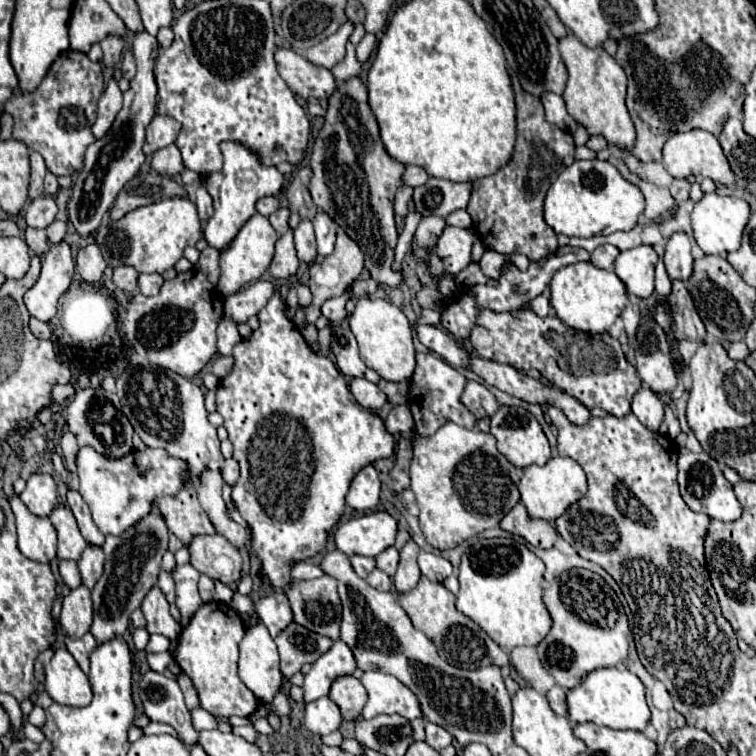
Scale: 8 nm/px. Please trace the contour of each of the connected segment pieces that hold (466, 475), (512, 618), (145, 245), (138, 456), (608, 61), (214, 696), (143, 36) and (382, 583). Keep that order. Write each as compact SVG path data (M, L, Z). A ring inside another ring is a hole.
M446 422L438 428L436 434L422 438L416 434L412 436L414 444L414 458L410 464L410 478L412 478L412 492L416 494L418 508L420 508L420 528L424 538L430 546L438 550L450 550L462 544L464 540L480 534L486 528L494 528L500 520L520 502L518 470L498 452L496 438L492 434L480 430L468 430L454 422Z
M510 536L478 540L464 552L458 568L460 592L456 596L456 608L472 618L500 648L512 650L516 646L538 646L552 628L552 618L542 602L542 578L544 562L534 552L530 552L524 542Z
M170 198L156 204L148 204L128 212L118 222L110 224L110 232L106 240L100 244L102 256L108 266L128 264L138 272L166 272L174 268L182 258L186 246L194 246L202 238L202 226L192 200L186 198Z
M80 448L78 452L78 476L80 496L88 504L92 518L102 534L120 536L126 528L136 524L150 512L152 500L164 494L176 494L184 482L186 462L170 458L164 450L146 448L146 452L130 452L122 460L108 460L96 454L92 448Z
M576 36L560 40L560 54L568 68L568 84L562 94L568 114L588 130L590 136L604 136L608 146L620 152L632 152L636 142L636 130L626 110L626 74L622 66L604 48L586 48Z
M206 602L190 618L188 626L180 632L178 648L174 660L188 674L198 690L200 704L212 716L250 716L260 700L240 682L236 662L238 662L238 644L244 638L244 622L236 610L222 602Z
M148 32L134 34L132 52L136 58L138 72L130 80L130 90L124 92L124 108L118 112L108 134L88 146L84 168L78 172L72 184L72 198L68 202L68 216L80 238L88 238L102 222L102 216L110 210L116 194L130 182L140 166L144 164L144 128L156 114L156 82L154 82L154 62L158 56L158 40Z
M374 568L374 570L368 574L366 582L368 582L372 588L376 588L376 590L382 590L382 592L390 590L390 586L392 586L392 580L390 580L390 576L388 576L388 574L384 574L384 572L382 572L382 570L378 570L378 568Z

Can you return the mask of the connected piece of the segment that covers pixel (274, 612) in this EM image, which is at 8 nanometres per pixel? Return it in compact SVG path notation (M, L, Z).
M274 590L272 594L258 600L256 612L262 618L268 632L272 634L272 638L276 638L292 622L292 610L290 610L288 598L282 590Z

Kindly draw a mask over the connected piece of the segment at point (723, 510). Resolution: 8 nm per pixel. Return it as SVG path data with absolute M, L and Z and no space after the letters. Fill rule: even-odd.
M680 448L678 454L678 484L680 484L680 494L684 498L684 502L688 504L690 510L694 512L704 512L714 520L722 520L722 522L734 522L740 518L742 514L742 506L736 500L734 492L732 492L732 484L722 476L722 472L718 470L716 462L706 454L694 454L688 448Z

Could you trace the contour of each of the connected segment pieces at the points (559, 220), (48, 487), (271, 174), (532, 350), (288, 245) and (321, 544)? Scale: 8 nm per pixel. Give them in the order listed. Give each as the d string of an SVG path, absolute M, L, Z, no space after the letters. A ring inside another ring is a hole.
M598 158L576 160L550 186L544 200L544 220L556 234L566 236L608 236L618 230L632 230L644 210L642 192L624 180L620 172Z
M32 474L26 482L26 490L20 494L20 500L26 504L26 508L40 516L46 518L50 516L52 508L56 506L58 492L56 492L56 482L48 474Z
M222 142L220 148L224 154L224 168L222 172L210 174L206 178L206 188L214 198L214 216L204 226L204 238L208 246L216 250L226 250L228 242L232 242L232 238L236 238L236 234L240 232L240 226L244 226L244 222L248 222L248 218L256 214L256 202L264 196L280 192L284 176L274 166L264 168L256 154L242 144Z
M480 310L470 334L470 344L482 358L510 364L524 372L536 368L544 380L548 380L558 390L564 390L564 394L576 398L588 408L598 406L616 418L632 412L632 394L636 394L636 390L642 386L636 368L626 360L618 338L610 336L608 332L588 334L572 330L570 326L564 326L560 318L540 318L532 310Z
M288 230L276 242L276 254L270 264L270 274L272 274L272 278L286 280L286 278L294 276L296 270L298 270L298 258L296 258L296 250L294 250L292 230Z
M278 290L270 298L270 302L258 312L258 320L260 320L258 330L254 330L250 338L244 338L242 342L238 342L234 346L234 368L232 368L232 372L226 378L220 380L220 386L216 390L216 406L218 406L218 412L222 414L222 418L224 418L224 426L228 430L228 438L234 444L234 458L240 464L240 478L238 478L238 482L232 488L232 500L234 500L238 512L242 514L242 518L248 522L248 526L252 530L252 540L250 540L248 550L250 550L252 556L260 558L260 562L262 562L260 578L264 580L264 586L284 588L284 586L288 586L292 582L292 574L290 572L292 572L292 566L296 562L314 558L316 554L320 554L326 548L330 530L338 524L340 516L344 514L344 508L346 508L344 498L348 494L348 488L350 488L352 478L364 466L372 464L374 460L390 458L394 454L394 438L392 438L392 434L388 434L384 430L384 422L380 420L380 416L376 412L370 412L370 410L362 408L354 400L352 392L348 390L348 382L344 380L344 376L340 374L340 370L336 368L336 364L328 356L322 356L322 354L316 354L316 352L310 350L310 346L302 338L298 326L286 316L286 304L284 304L282 294Z

